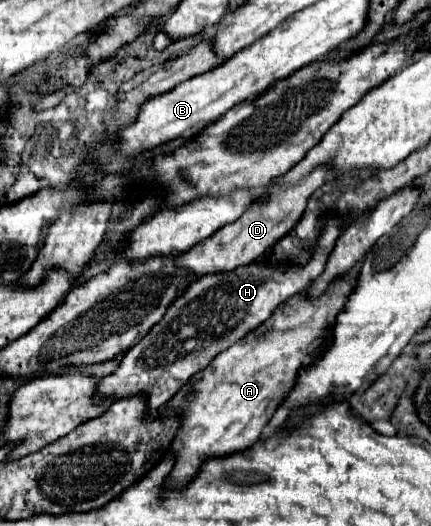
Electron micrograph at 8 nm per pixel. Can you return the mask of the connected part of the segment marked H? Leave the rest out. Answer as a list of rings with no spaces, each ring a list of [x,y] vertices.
[[[326,220],[322,240],[318,240],[318,248],[314,256],[310,256],[306,268],[274,272],[274,268],[266,268],[266,264],[258,264],[256,260],[254,264],[234,268],[234,272],[218,272],[218,276],[202,276],[202,280],[192,282],[190,288],[170,304],[164,318],[126,352],[118,370],[100,380],[98,396],[124,398],[146,394],[148,410],[164,406],[196,372],[206,368],[214,356],[256,330],[290,296],[304,292],[324,272],[326,260],[340,234],[342,224],[338,224],[338,220]]]

